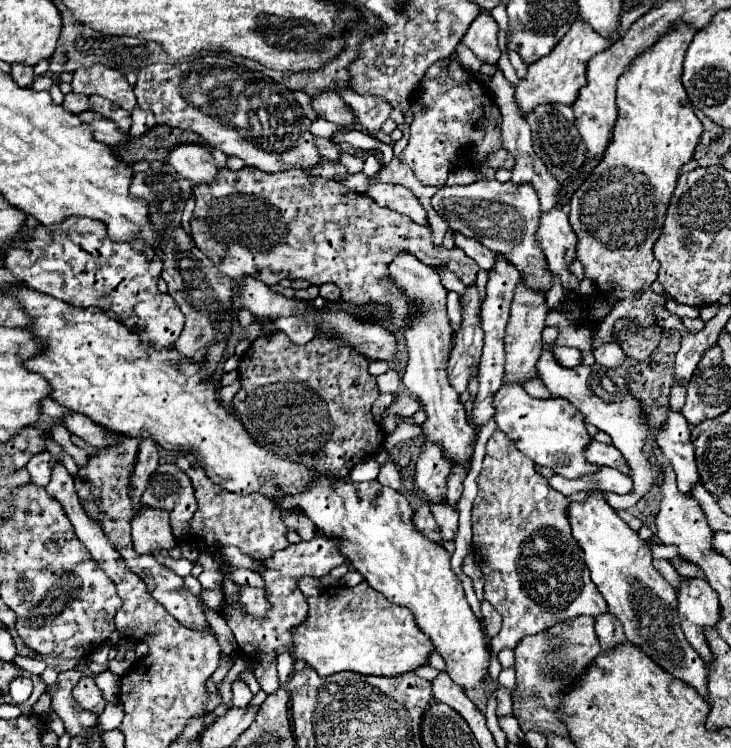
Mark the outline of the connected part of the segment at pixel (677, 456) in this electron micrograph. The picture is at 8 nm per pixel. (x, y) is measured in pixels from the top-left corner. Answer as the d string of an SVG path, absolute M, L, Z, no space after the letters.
M668 411L666 425L658 431L658 445L666 459L672 463L678 489L684 495L692 495L692 489L700 483L700 475L694 461L694 445L690 439L690 427L684 423L682 413Z

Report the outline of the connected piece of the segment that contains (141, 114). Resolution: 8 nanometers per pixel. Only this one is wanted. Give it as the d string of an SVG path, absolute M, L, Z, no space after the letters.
M134 109L132 111L132 127L130 127L130 135L132 137L140 137L144 135L146 131L150 131L152 127L156 127L156 119L150 111L144 111L144 109Z

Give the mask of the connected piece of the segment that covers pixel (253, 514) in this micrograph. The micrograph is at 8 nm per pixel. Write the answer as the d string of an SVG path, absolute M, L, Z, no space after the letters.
M180 455L176 465L192 479L192 485L196 489L196 499L200 501L200 509L192 519L192 535L196 535L206 545L212 547L236 545L244 555L256 559L266 559L272 553L288 547L288 541L284 537L286 525L282 523L282 511L270 499L264 499L264 495L260 493L242 496L224 491L222 487L216 487L216 483L212 483L204 475L204 469L190 455Z

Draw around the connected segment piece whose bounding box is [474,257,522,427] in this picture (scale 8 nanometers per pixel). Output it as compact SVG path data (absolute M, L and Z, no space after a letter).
M498 257L494 269L490 271L490 279L488 279L488 287L486 287L486 301L482 305L482 329L484 329L484 353L480 359L480 387L478 387L478 397L474 401L474 423L476 425L486 425L488 419L494 415L494 405L492 399L496 395L496 391L502 385L502 377L504 377L504 333L506 333L506 323L510 317L510 303L512 303L512 295L516 291L516 285L520 283L520 273L516 271L516 267L512 267L506 259Z

